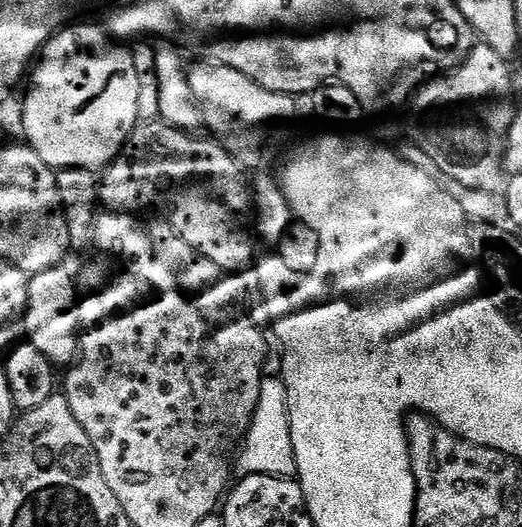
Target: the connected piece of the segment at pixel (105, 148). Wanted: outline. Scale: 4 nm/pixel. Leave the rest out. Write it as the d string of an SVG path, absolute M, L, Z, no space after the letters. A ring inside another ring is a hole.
M70 24L59 30L40 51L40 57L37 59L36 65L33 67L32 73L28 78L31 86L27 88L26 99L22 102L22 130L26 133L25 141L37 152L40 160L44 160L44 164L54 167L55 171L60 171L64 168L84 168L85 170L101 172L110 163L118 159L118 155L122 153L122 149L126 146L126 141L130 139L131 132L133 132L134 127L139 123L137 109L139 107L140 81L136 74L136 67L133 63L131 51L127 47L122 47L125 45L119 44L115 39L111 38L101 25L74 25Z

